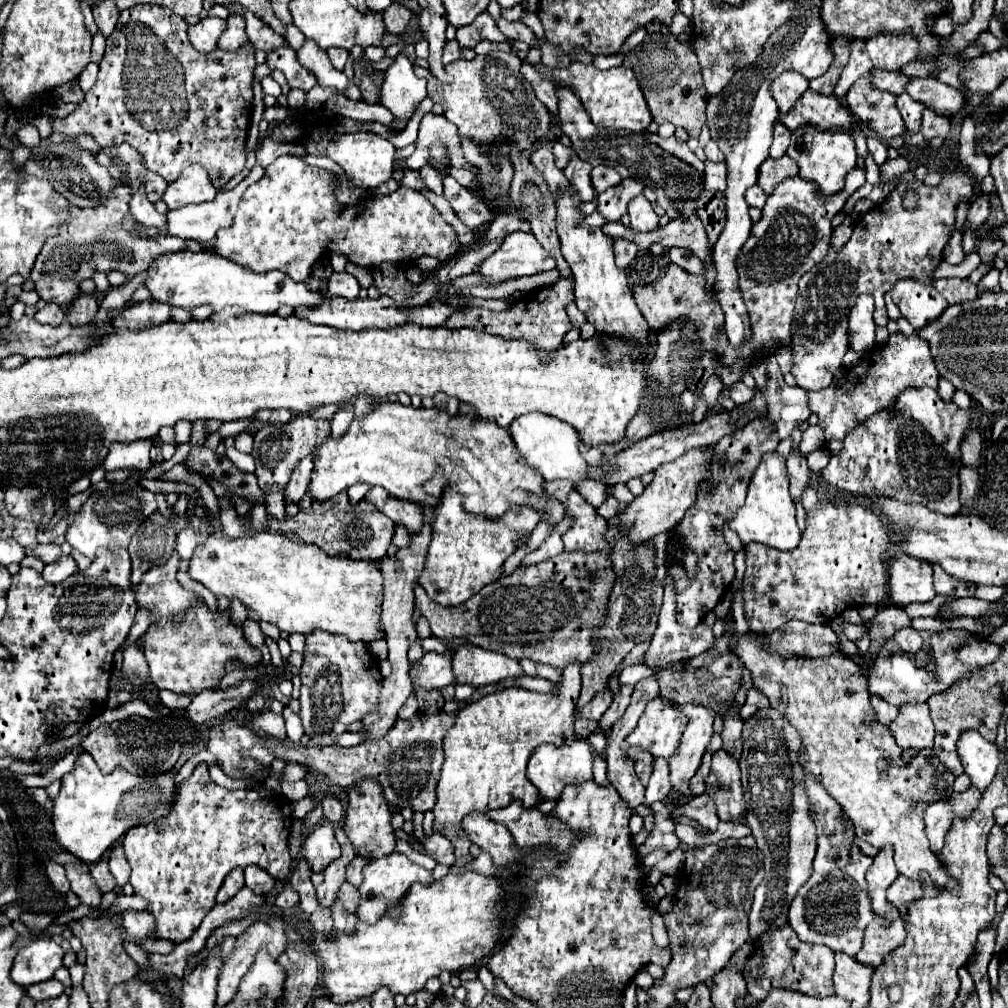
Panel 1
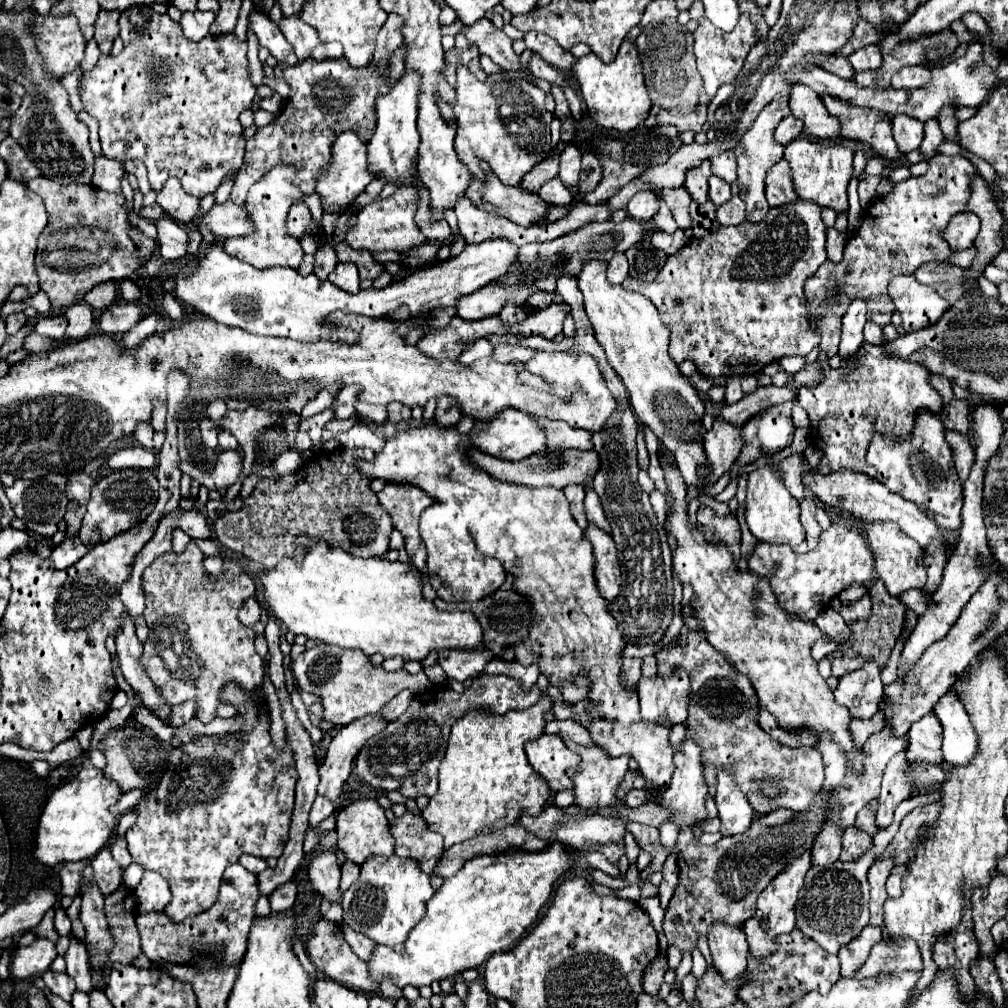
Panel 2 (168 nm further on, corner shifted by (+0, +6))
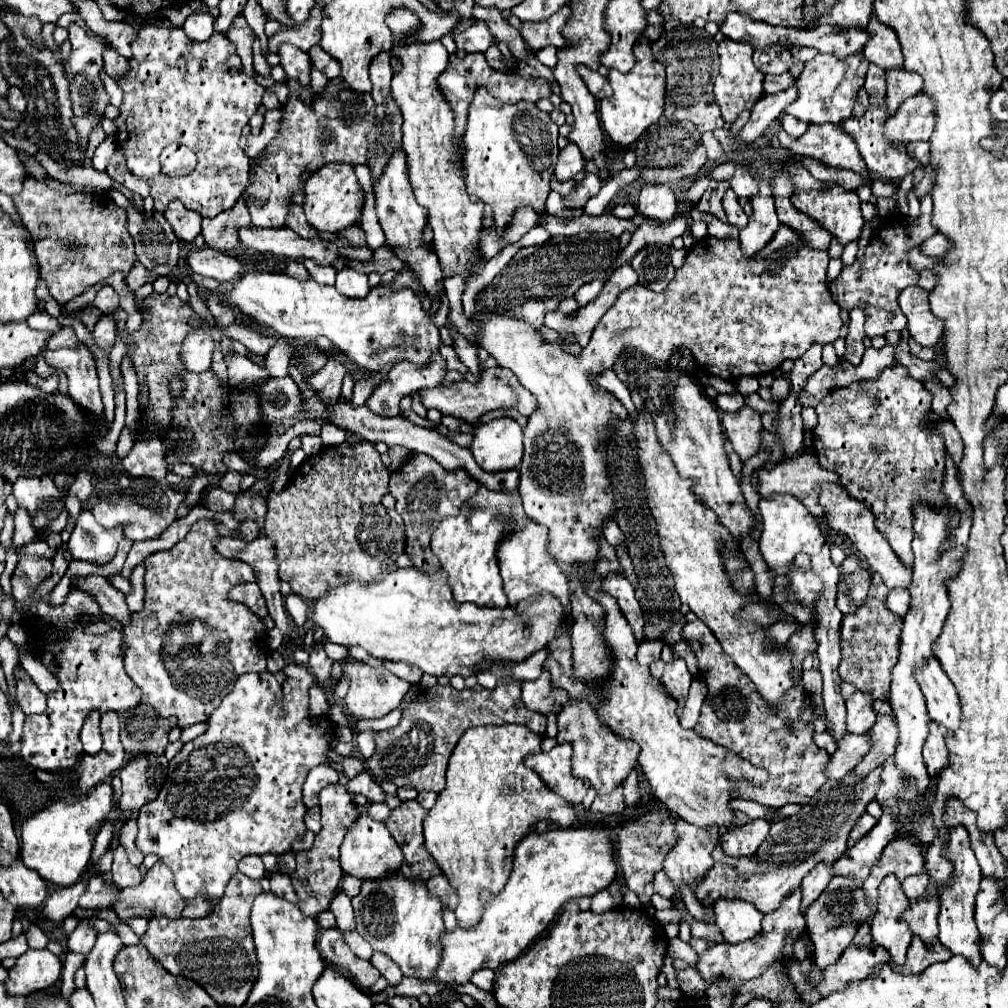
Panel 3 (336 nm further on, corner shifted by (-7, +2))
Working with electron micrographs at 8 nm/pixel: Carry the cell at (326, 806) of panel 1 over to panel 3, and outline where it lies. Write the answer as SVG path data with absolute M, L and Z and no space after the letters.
M309 808L307 810L307 814L305 814L305 826L307 826L307 830L311 830L311 832L319 832L319 828L321 828L321 814L319 814L319 808Z

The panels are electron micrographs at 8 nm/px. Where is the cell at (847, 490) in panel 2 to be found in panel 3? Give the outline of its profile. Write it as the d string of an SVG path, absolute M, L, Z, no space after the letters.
M803 452L799 456L791 456L791 460L781 460L771 468L759 468L757 472L757 492L761 498L771 498L775 494L791 494L799 502L803 502L811 514L821 516L821 506L817 504L817 490L815 486L821 482L839 482L839 476L835 472L827 472L819 466L815 452Z

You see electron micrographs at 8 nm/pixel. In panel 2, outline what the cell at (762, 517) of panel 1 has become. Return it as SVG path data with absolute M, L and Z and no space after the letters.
M762 466L754 468L748 474L748 490L746 490L746 524L750 532L762 540L762 542L778 542L778 544L790 544L798 546L806 532L798 518L798 500L786 490L778 474L774 472L774 466Z

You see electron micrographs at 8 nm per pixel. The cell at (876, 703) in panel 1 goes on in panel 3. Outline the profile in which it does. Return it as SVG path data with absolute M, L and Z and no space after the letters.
M845 734L843 742L837 746L837 752L831 756L831 764L827 766L827 778L843 778L847 772L851 772L863 756L869 752L869 738L867 734L855 736L855 734Z

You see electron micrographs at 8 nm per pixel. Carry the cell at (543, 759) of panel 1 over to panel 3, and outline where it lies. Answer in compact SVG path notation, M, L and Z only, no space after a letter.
M557 744L551 752L527 756L525 764L531 766L531 770L535 770L539 778L547 782L547 788L557 792L571 804L581 804L591 784L589 780L575 778L571 774L571 758L573 758L571 744Z

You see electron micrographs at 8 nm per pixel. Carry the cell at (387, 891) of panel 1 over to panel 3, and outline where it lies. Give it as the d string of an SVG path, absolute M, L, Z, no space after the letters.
M391 876L387 880L363 882L361 892L351 900L355 910L357 932L371 944L375 952L387 954L401 968L403 976L413 976L429 982L439 968L441 936L445 932L441 920L441 902L431 896L425 882Z

